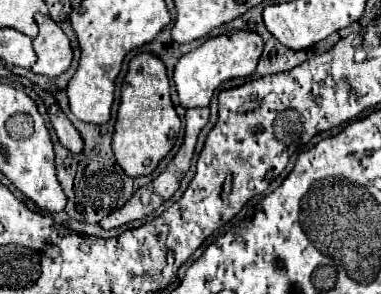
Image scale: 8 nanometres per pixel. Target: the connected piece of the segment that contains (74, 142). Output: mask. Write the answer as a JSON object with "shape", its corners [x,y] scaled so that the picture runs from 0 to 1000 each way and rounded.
{"shape":[[[144,367],[144,374],[129,374],[129,401],[134,401],[134,422],[144,435],[144,456],[155,469],[155,483],[186,517],[186,524],[202,524],[218,510],[218,469],[213,456],[202,449],[202,435],[176,408],[176,395]]]}

